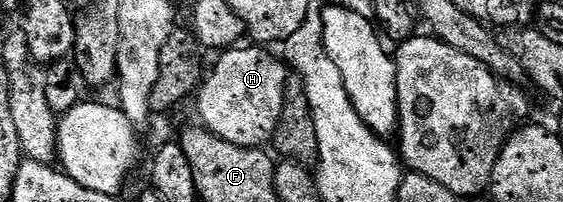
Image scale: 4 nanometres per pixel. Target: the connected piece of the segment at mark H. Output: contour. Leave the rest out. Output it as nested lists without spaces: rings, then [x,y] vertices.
[[[237,45],[225,50],[219,56],[216,68],[201,82],[198,88],[200,95],[200,119],[199,122],[218,137],[230,141],[239,147],[263,148],[271,140],[276,131],[278,121],[282,117],[282,105],[284,104],[284,89],[290,82],[290,71],[279,58],[271,55],[271,50],[260,45],[244,47]]]

